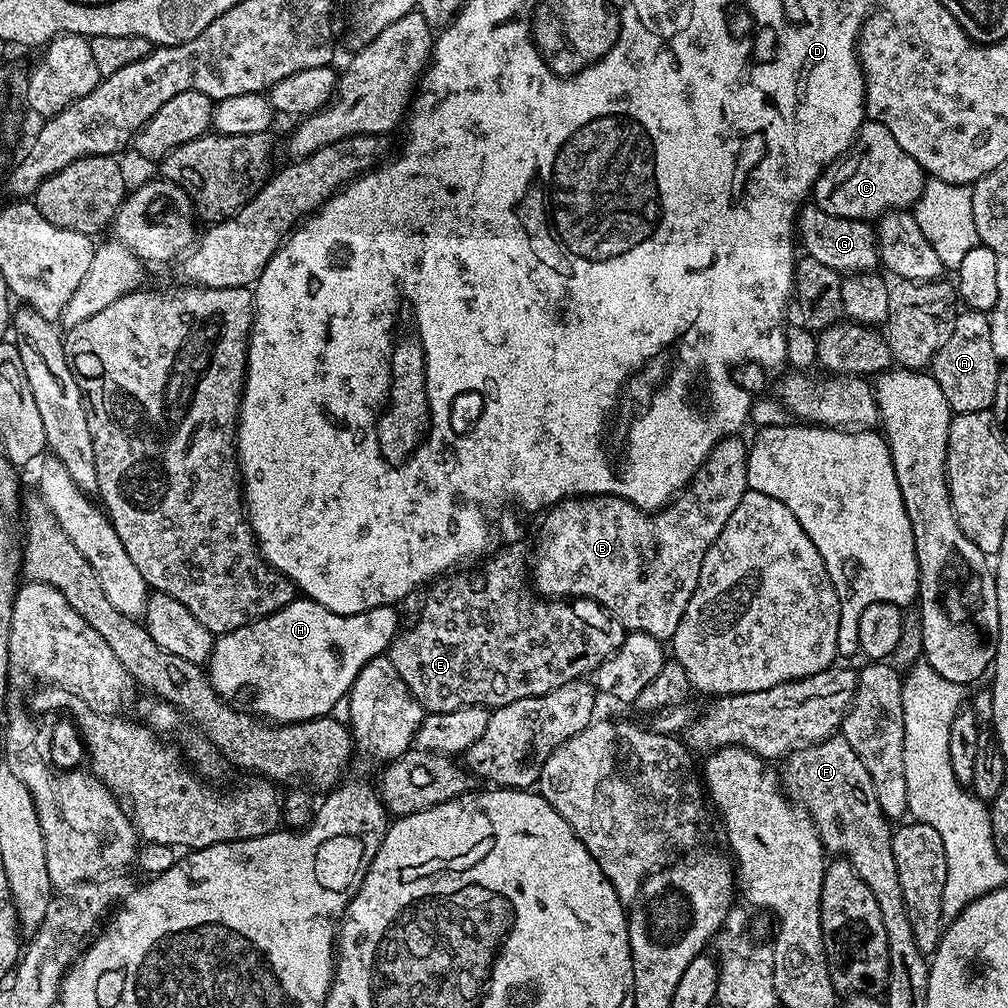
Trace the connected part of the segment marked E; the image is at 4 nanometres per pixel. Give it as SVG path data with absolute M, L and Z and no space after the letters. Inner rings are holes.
M504 548L497 556L491 556L489 555L479 565L484 571L484 596L478 596L478 594L474 596L474 592L460 594L460 578L454 578L451 574L437 579L431 585L433 588L429 590L428 597L425 598L424 605L420 608L420 617L408 629L405 627L388 648L386 655L390 658L390 662L394 662L394 670L398 670L402 682L406 682L406 686L412 692L412 696L424 707L425 713L449 712L450 710L465 708L471 704L482 704L485 708L491 710L500 708L510 702L518 702L518 698L541 696L550 690L558 690L558 686L566 686L570 682L583 680L589 674L595 673L597 666L606 657L612 656L618 650L618 646L622 646L626 635L624 625L619 624L616 617L611 616L598 602L583 598L576 598L569 602L564 598L541 598L536 594L528 596L530 584L526 579L526 564L525 561L524 564L520 561L519 554Z

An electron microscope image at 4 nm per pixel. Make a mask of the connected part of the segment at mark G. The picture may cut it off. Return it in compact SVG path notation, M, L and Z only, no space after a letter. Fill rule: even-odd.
M815 202L805 203L796 217L798 244L810 258L841 274L867 274L880 264L876 229L867 220L851 220L826 214Z

